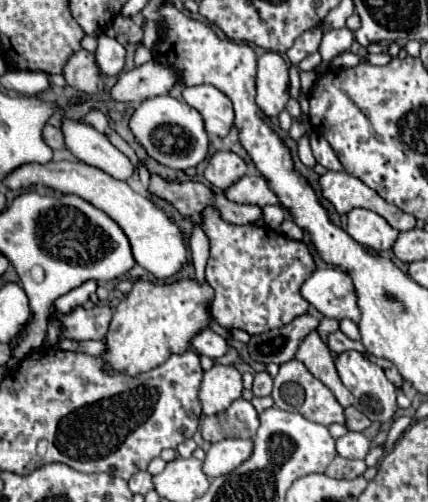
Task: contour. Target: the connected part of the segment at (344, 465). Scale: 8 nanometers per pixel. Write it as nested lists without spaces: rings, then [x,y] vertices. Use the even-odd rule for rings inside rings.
[[[336,457],[328,469],[324,471],[328,477],[334,479],[356,479],[358,475],[362,475],[366,471],[366,463],[364,461],[352,461],[352,459],[344,459],[344,457]]]

